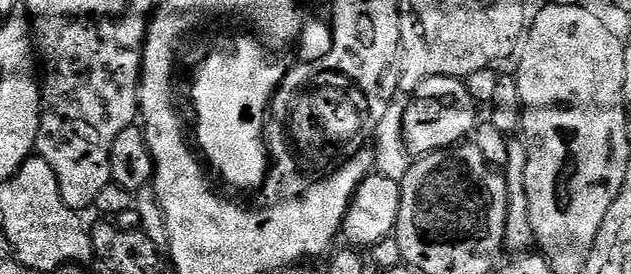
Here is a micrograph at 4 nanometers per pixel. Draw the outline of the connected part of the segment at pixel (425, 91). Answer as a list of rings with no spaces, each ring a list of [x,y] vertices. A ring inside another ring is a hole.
[[[458,76],[425,78],[414,89],[415,101],[408,103],[404,116],[403,136],[407,149],[416,157],[427,156],[438,148],[454,148],[464,143],[480,123],[480,105]]]

